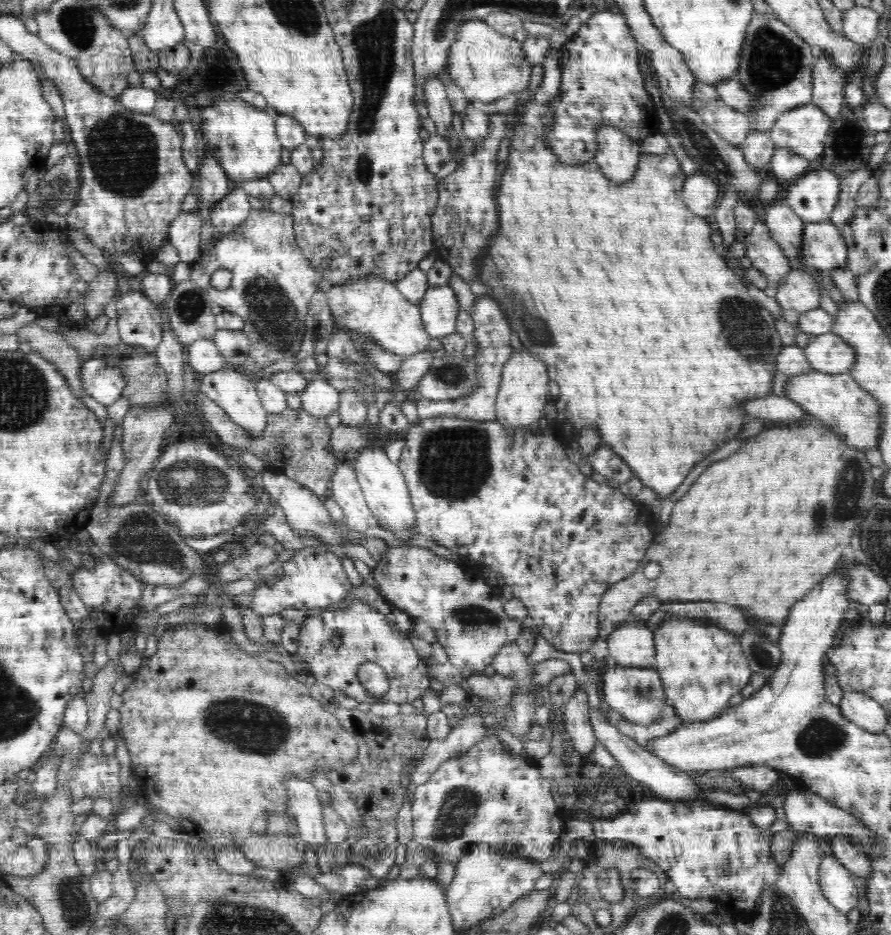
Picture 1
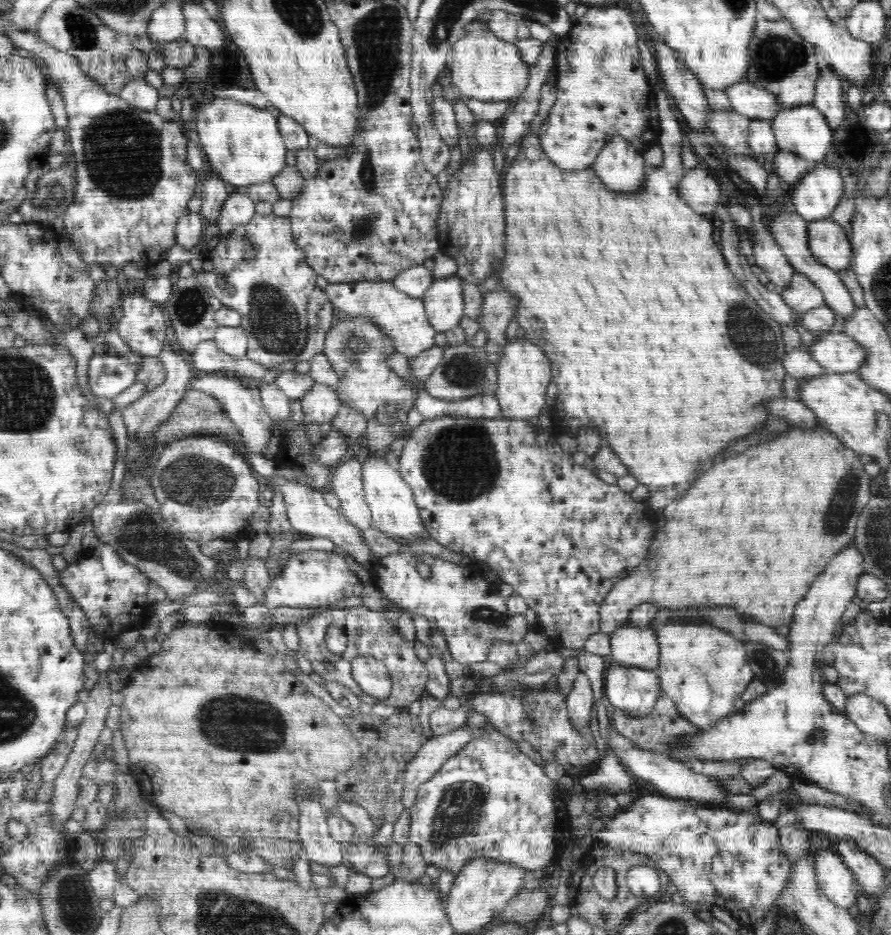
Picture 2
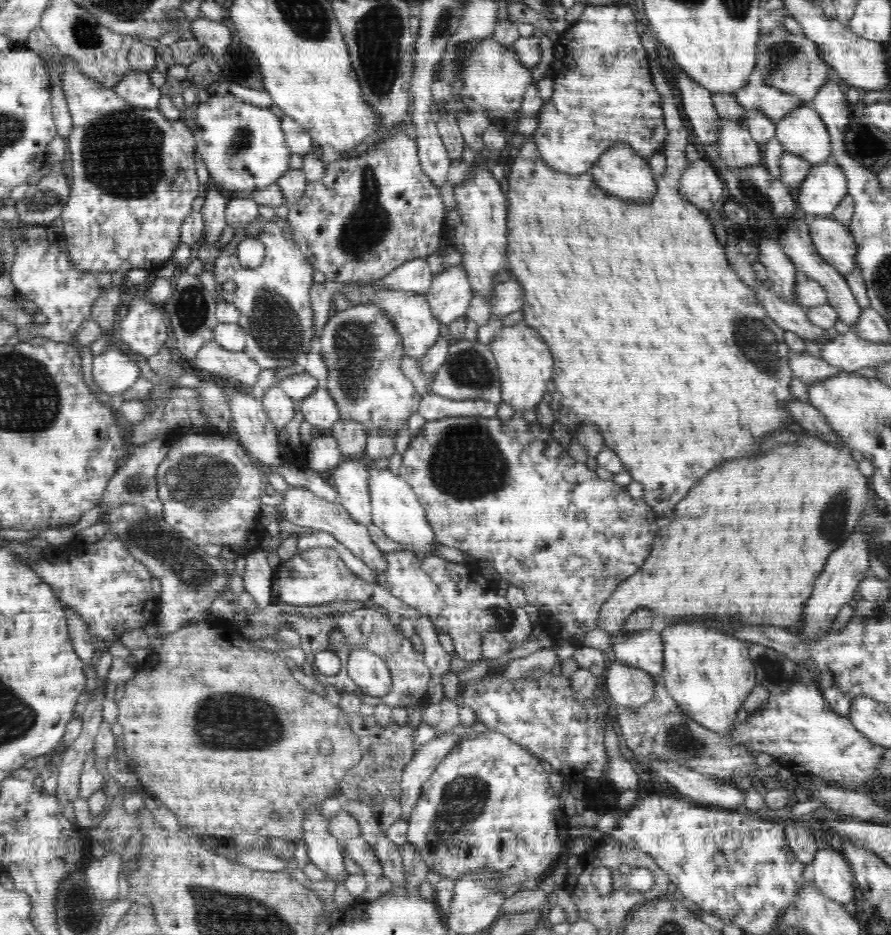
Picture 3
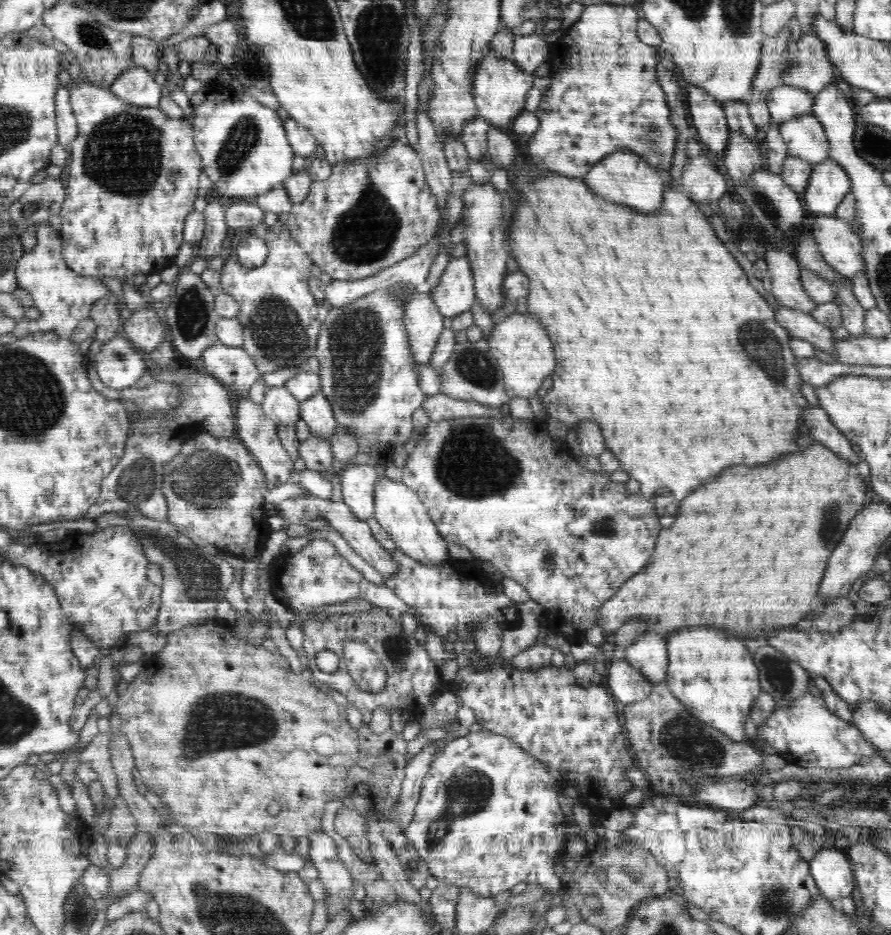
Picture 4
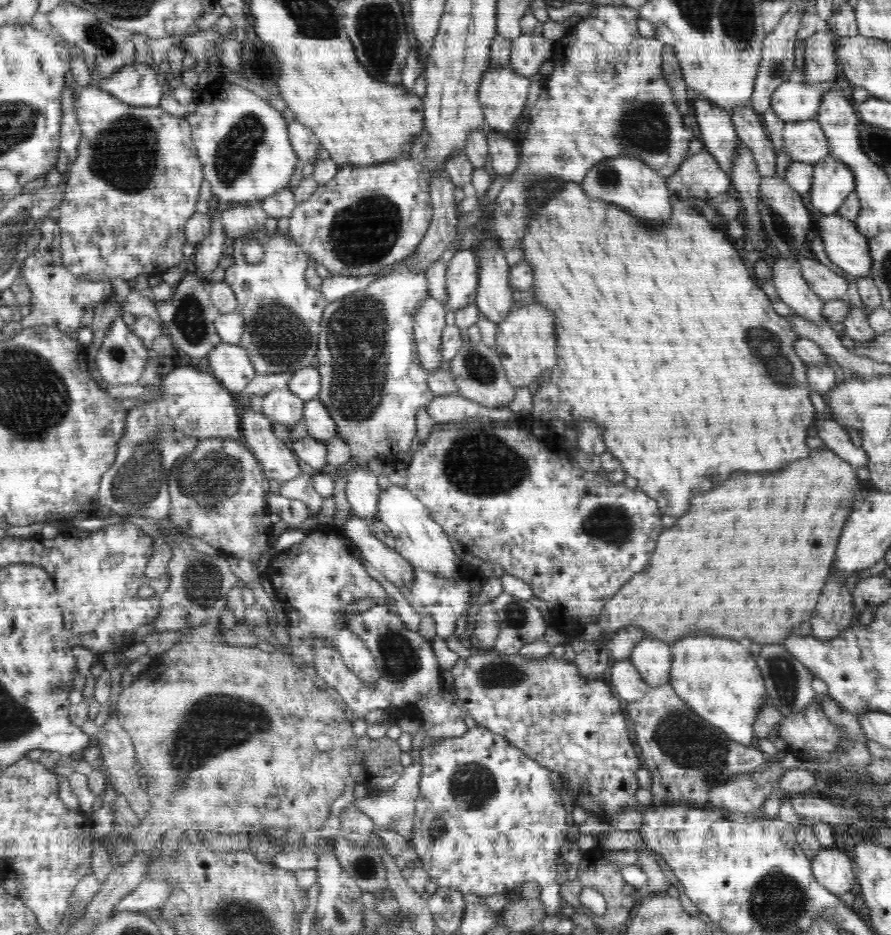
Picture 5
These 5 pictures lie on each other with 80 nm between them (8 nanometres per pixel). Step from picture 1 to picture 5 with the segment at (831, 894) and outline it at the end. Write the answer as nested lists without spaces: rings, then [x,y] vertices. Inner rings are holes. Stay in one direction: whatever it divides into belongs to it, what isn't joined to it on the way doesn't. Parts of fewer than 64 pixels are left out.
[[[823,848],[811,858],[811,871],[828,892],[840,896],[850,892],[856,883],[853,861],[836,848]]]

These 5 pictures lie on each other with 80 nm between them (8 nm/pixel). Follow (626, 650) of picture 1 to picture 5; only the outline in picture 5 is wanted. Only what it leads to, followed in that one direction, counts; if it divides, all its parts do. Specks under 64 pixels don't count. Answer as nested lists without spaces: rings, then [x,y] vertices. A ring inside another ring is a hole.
[[[645,636],[635,647],[629,661],[636,667],[644,681],[650,687],[668,683],[673,658],[671,646]]]

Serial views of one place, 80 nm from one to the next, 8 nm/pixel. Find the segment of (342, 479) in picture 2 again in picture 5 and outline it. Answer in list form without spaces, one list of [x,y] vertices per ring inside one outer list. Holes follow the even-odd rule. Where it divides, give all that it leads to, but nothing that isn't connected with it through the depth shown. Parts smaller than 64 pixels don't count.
[[[356,467],[347,476],[345,495],[356,517],[375,517],[380,493],[378,476],[368,467]]]

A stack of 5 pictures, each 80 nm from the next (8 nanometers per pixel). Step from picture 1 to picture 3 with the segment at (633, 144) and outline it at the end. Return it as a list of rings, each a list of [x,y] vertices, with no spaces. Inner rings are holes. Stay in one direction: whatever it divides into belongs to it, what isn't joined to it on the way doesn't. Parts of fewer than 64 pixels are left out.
[[[618,143],[608,148],[599,156],[594,166],[589,171],[596,186],[604,192],[632,203],[647,203],[656,192],[656,176],[652,174],[649,161],[638,156],[632,147]]]

